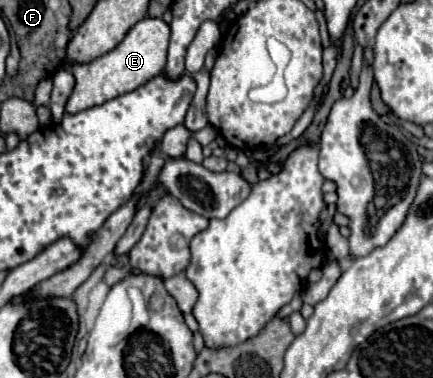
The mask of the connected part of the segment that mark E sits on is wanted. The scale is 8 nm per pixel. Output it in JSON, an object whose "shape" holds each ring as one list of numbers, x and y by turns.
{"shape":[[144,17,106,55,90,61,86,65,72,65,68,71,72,71,72,75,76,77,76,87,66,103,66,111,78,113,82,109,102,105,118,95,138,89,146,81,160,75,166,65,168,39,170,39,170,27,164,23,162,17]]}

